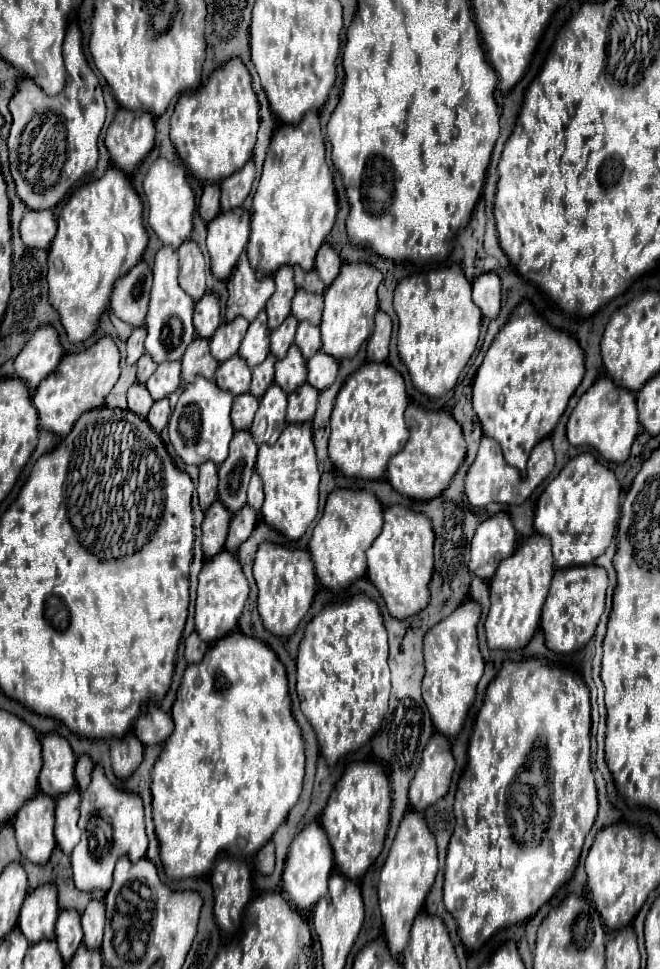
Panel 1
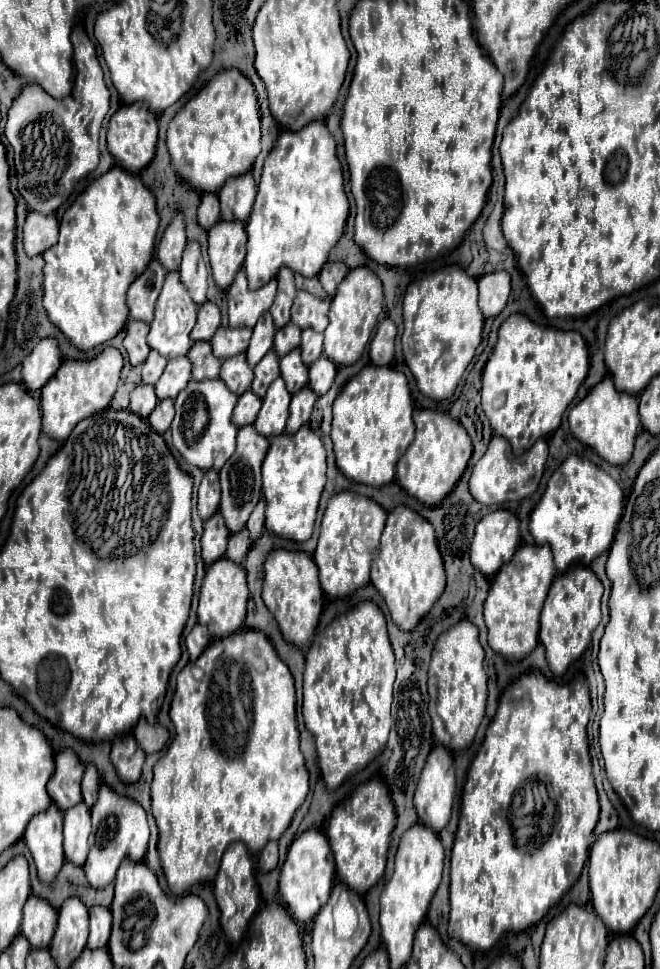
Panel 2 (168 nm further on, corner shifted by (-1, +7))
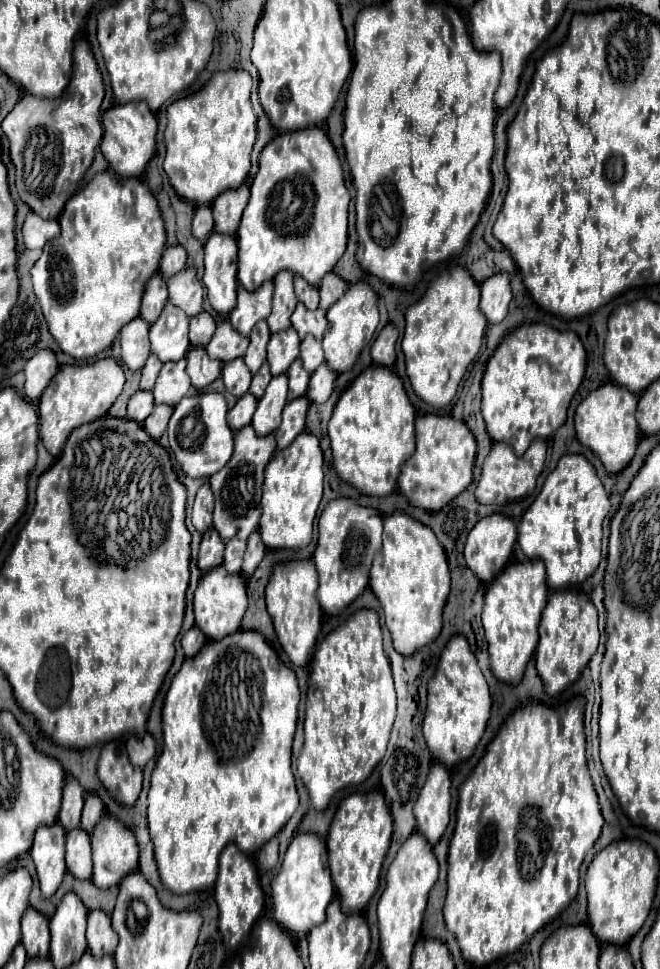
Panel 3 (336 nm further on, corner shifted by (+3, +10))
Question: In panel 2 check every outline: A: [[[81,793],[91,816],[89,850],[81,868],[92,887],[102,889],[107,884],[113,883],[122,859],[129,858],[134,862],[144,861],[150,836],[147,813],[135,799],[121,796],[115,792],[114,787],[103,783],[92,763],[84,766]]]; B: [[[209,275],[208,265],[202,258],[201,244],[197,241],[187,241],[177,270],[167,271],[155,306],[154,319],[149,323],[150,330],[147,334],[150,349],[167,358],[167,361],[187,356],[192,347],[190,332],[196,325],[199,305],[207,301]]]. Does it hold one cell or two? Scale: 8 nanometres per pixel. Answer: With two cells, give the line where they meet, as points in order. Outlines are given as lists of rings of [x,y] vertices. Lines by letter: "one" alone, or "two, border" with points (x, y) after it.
A: two, border (101, 781), (98, 784), (93, 804), (89, 808)
B: two, border (177, 270), (181, 281), (186, 286), (186, 290), (198, 305)

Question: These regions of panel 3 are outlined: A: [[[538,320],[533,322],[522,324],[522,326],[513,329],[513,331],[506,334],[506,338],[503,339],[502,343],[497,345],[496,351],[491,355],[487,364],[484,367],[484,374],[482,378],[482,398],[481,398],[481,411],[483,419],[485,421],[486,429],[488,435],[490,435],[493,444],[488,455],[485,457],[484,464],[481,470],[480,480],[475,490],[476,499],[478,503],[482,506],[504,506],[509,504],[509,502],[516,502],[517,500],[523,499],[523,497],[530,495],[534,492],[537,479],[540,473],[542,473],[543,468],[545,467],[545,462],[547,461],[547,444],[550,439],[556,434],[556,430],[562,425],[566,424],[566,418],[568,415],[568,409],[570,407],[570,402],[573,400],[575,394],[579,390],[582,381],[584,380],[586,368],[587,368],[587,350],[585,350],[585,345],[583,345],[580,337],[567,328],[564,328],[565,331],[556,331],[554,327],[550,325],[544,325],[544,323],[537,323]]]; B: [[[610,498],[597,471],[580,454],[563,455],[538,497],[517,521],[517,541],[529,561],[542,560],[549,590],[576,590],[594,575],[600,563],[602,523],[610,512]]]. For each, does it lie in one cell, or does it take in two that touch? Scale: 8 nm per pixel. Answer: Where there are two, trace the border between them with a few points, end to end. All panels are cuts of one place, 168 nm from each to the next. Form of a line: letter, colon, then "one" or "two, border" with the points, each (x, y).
A: two, border (547, 441), (543, 438), (536, 438), (521, 455), (518, 455), (505, 442), (493, 442)
B: one

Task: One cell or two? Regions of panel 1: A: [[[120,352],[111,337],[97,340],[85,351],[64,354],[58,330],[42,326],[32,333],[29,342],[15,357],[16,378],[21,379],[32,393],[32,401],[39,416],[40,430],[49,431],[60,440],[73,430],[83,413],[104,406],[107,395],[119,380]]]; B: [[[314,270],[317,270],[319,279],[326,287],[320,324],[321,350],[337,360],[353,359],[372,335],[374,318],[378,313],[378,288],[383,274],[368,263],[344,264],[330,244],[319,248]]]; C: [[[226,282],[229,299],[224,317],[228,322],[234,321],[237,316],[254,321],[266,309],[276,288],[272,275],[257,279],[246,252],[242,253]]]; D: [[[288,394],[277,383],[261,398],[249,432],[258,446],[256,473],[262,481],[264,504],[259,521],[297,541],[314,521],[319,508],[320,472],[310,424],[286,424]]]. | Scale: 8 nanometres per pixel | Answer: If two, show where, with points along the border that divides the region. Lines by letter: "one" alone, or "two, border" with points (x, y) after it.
A: two, border (64, 354), (52, 372), (36, 387), (33, 393)
B: two, border (344, 264), (336, 276), (328, 288)
C: one
D: two, border (286, 424), (272, 444), (263, 443), (258, 446)

